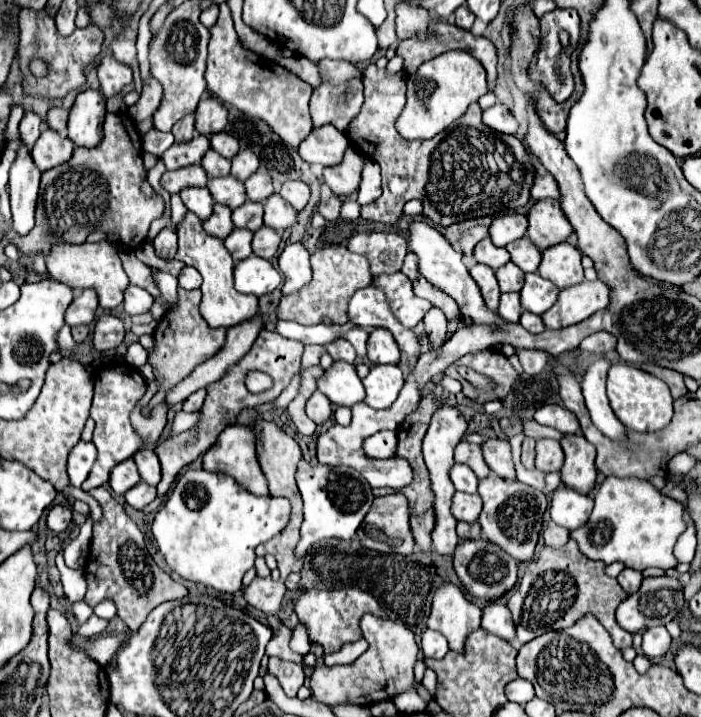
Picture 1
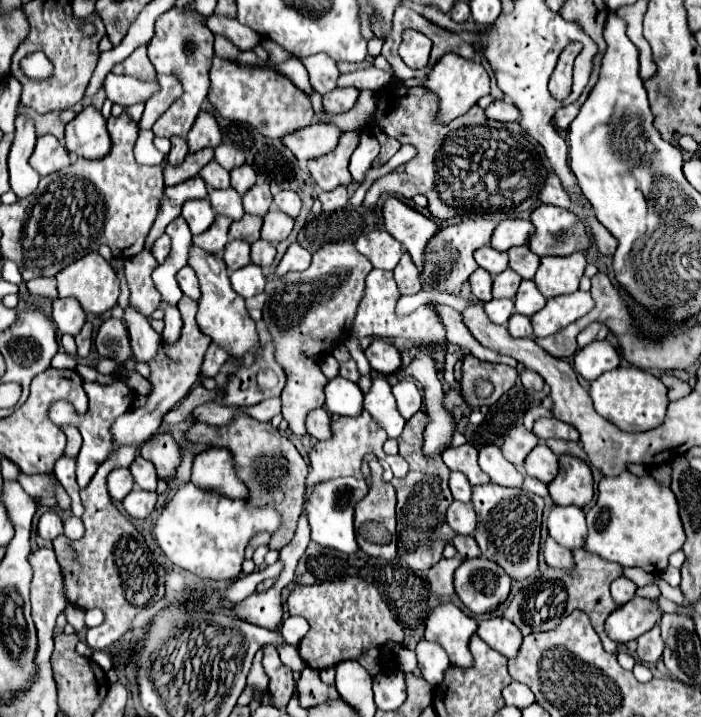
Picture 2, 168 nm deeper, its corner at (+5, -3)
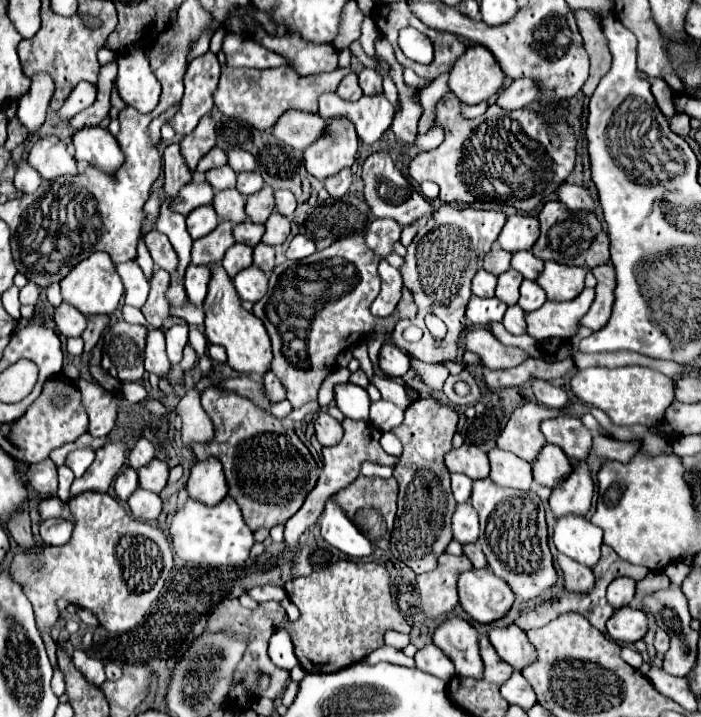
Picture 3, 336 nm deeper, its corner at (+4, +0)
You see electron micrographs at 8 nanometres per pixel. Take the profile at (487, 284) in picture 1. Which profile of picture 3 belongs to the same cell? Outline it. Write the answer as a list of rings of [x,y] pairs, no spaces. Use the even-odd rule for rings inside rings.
[[[479,270],[473,278],[473,294],[491,298],[491,296],[495,296],[495,284],[497,284],[497,276],[493,276],[485,270]]]

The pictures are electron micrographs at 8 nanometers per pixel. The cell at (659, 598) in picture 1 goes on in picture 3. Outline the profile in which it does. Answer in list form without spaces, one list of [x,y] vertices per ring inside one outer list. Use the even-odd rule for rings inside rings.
[[[623,606],[609,618],[607,632],[617,642],[635,642],[647,632],[647,616],[633,606]]]

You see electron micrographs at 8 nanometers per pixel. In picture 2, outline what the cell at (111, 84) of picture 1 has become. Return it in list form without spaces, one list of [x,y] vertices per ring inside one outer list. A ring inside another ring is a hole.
[[[108,73],[104,81],[104,89],[106,89],[106,97],[112,103],[130,107],[134,103],[146,103],[154,93],[160,91],[160,85],[158,81],[140,81],[130,75]]]

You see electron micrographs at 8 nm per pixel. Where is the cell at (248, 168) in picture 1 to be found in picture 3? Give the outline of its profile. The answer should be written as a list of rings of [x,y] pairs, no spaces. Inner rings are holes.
[[[241,172],[241,174],[237,174],[237,190],[243,196],[255,194],[257,190],[261,190],[261,186],[263,186],[263,178],[261,178],[259,172]]]

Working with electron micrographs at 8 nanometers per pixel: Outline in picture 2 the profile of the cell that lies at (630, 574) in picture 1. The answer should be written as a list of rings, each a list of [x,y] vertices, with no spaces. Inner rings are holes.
[[[620,577],[620,579],[614,579],[614,583],[610,585],[610,593],[612,593],[612,599],[616,601],[616,605],[624,605],[634,597],[636,585],[630,579]]]

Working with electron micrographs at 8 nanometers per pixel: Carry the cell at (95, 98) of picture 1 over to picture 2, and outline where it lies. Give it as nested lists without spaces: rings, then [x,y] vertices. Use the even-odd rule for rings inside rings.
[[[86,107],[66,125],[66,149],[84,159],[102,159],[110,153],[110,135],[100,111]]]

